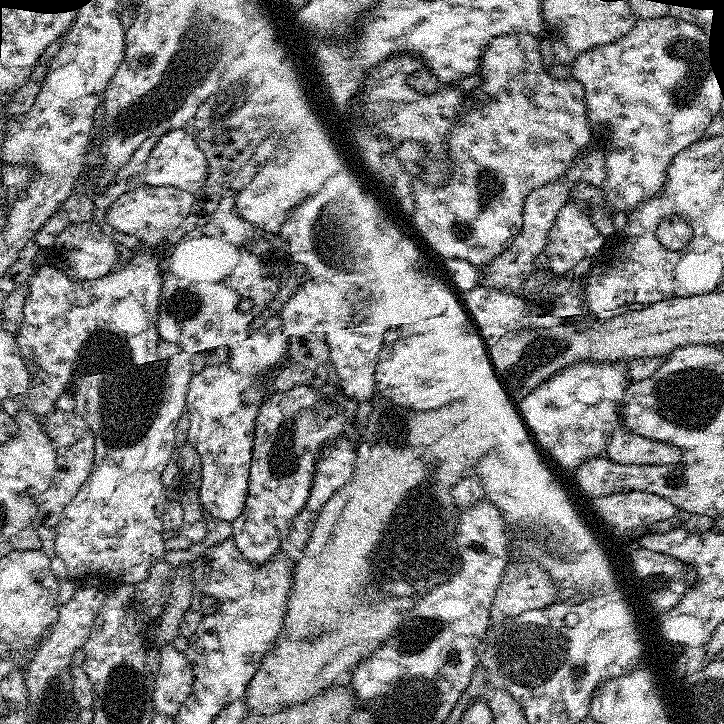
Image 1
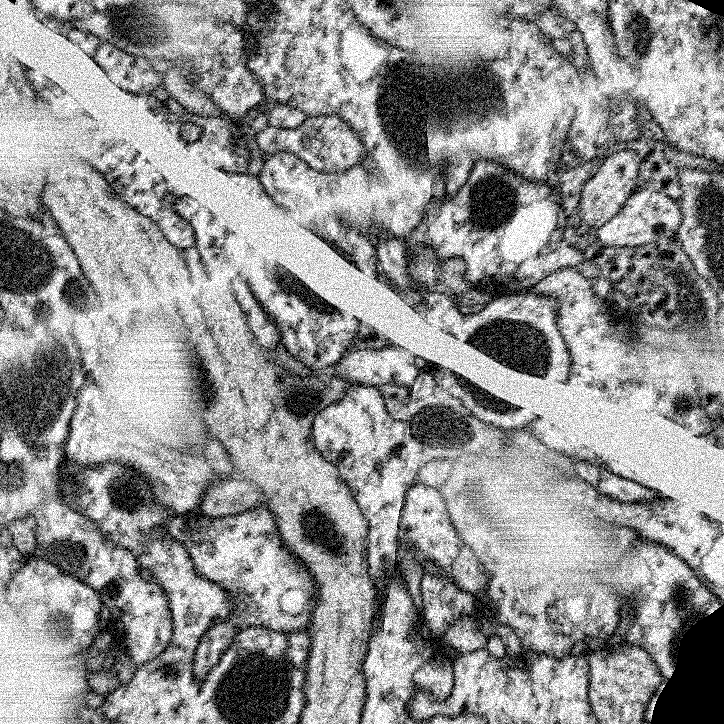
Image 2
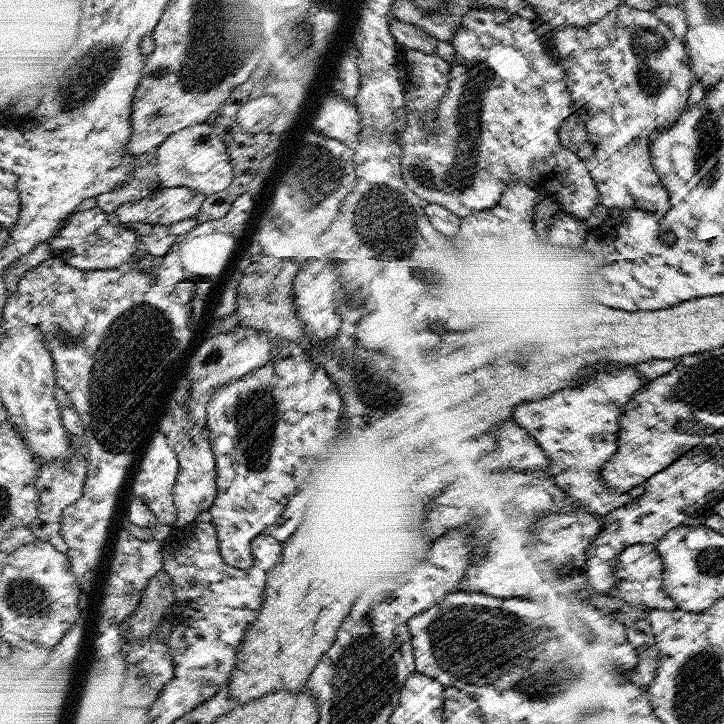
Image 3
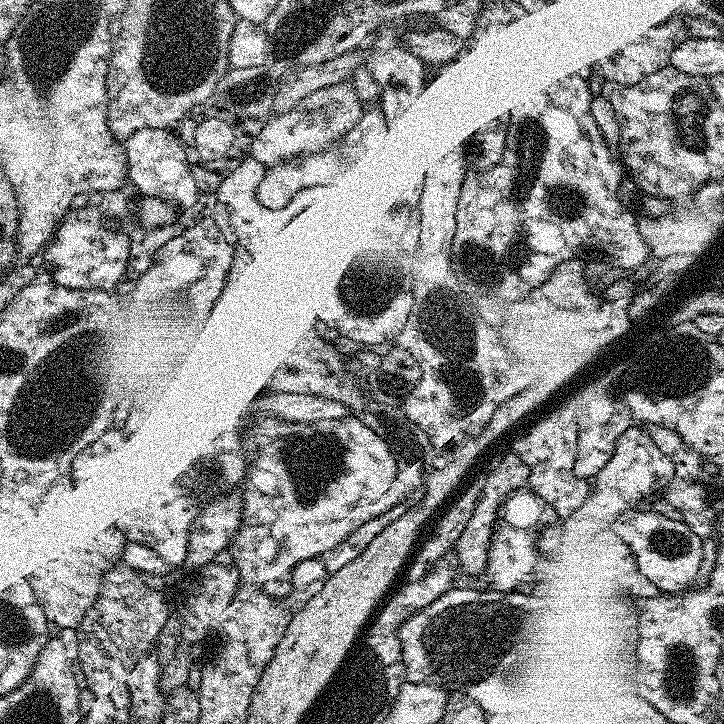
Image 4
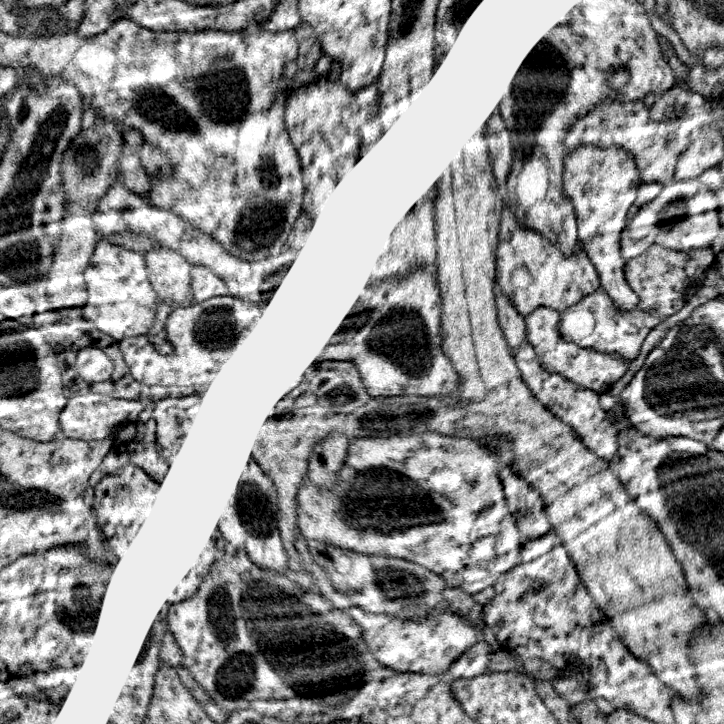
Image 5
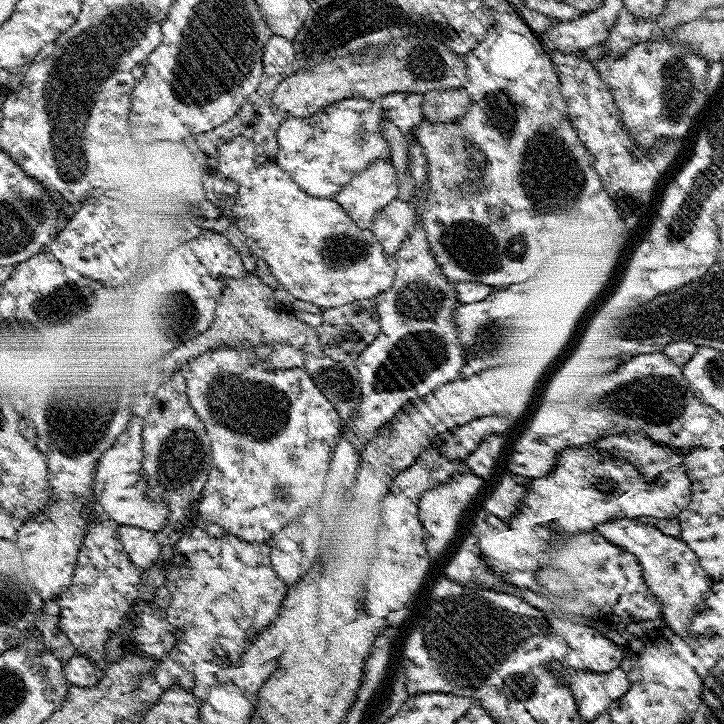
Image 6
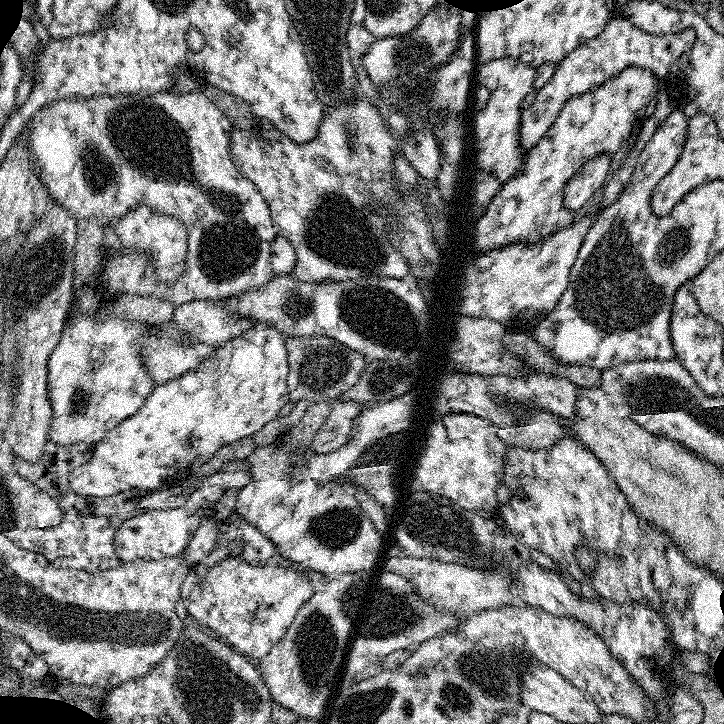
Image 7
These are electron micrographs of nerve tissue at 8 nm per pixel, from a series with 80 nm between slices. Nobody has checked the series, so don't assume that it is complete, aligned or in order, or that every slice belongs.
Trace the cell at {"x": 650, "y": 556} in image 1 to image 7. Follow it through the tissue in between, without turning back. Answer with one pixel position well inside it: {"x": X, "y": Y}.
{"x": 592, "y": 63}

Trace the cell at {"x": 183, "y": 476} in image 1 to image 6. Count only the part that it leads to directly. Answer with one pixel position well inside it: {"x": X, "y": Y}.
{"x": 120, "y": 484}

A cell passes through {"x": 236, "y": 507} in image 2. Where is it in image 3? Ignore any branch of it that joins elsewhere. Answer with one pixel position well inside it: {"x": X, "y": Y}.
{"x": 519, "y": 452}

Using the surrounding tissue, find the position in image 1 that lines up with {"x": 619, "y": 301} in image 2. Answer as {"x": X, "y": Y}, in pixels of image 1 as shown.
{"x": 277, "y": 141}

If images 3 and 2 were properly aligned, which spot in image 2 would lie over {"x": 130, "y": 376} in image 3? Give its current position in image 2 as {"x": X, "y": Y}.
{"x": 446, "y": 76}

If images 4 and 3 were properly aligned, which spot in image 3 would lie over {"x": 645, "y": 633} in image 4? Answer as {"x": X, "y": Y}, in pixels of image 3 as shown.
{"x": 666, "y": 653}

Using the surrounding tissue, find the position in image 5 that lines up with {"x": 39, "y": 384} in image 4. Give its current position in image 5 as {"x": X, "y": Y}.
{"x": 277, "y": 657}

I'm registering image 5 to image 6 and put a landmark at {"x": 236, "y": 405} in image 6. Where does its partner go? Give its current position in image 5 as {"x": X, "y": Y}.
{"x": 364, "y": 515}

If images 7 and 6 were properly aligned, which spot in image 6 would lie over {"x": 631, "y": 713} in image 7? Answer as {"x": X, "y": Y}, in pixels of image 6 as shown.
{"x": 73, "y": 622}

